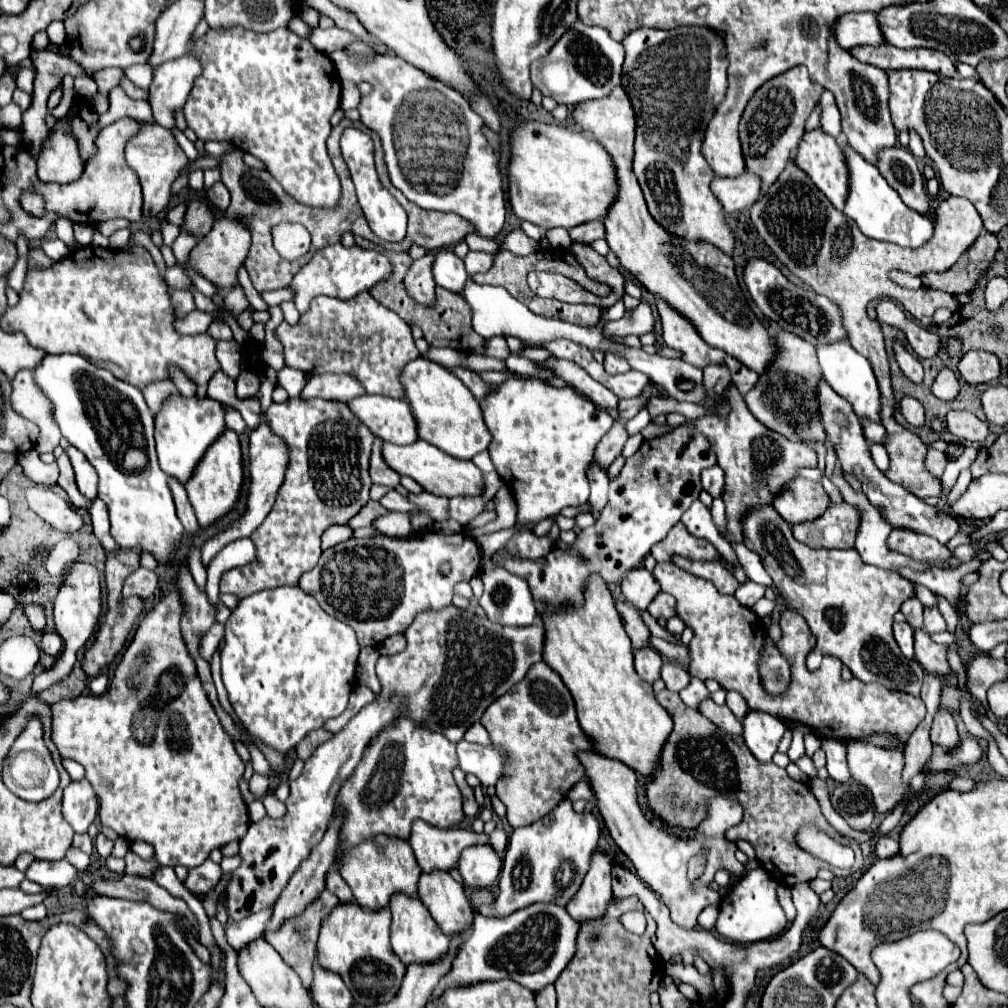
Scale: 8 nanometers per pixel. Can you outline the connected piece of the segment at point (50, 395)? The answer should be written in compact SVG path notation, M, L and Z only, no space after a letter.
M45 355L33 371L33 381L43 391L43 395L51 401L53 405L51 415L61 435L73 447L77 447L97 469L99 497L109 507L111 535L117 541L117 545L123 549L139 545L141 551L153 553L159 563L169 561L173 551L177 549L179 537L183 533L183 525L175 515L173 497L167 485L169 477L161 471L157 463L155 441L153 441L153 413L147 407L141 391L135 385L117 379L107 369L99 369L91 365L81 355Z

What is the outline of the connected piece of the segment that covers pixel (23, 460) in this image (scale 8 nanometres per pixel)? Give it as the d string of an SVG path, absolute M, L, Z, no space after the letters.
M27 451L25 455L17 457L19 465L23 467L25 475L35 481L37 485L55 485L59 477L59 469L56 461L53 463L43 463L37 455L37 451Z

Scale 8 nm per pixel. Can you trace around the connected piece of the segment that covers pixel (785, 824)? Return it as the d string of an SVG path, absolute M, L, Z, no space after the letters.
M663 689L661 693L657 693L657 701L669 711L673 719L673 731L663 745L659 765L645 785L647 805L661 821L669 823L671 829L685 829L695 821L701 823L707 817L709 799L723 795L735 799L743 807L743 821L737 827L727 829L727 839L749 841L755 849L757 859L761 861L765 871L775 875L773 879L777 879L777 883L793 887L797 883L815 879L819 869L829 869L837 877L847 877L863 869L859 843L853 845L853 849L857 851L857 867L853 867L853 871L837 869L797 845L795 835L803 825L817 825L823 833L837 839L839 843L849 843L847 837L835 833L835 829L825 821L815 795L805 783L793 781L787 771L777 767L775 763L759 763L757 759L753 759L741 735L727 733L697 709L687 707L681 701L679 693Z

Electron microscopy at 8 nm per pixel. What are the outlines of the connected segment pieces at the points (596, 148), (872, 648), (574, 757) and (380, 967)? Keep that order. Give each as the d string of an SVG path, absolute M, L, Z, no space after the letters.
M529 121L517 125L509 135L509 147L511 147L511 161L507 167L507 179L509 179L509 205L513 213L529 221L543 231L549 231L553 227L565 227L573 229L575 225L603 219L609 205L615 197L615 167L607 155L607 151L591 137L587 137L581 131L573 131L569 127L551 125L551 123L539 123Z
M769 503L749 509L741 519L741 527L743 543L761 557L787 607L805 617L817 639L809 655L809 669L817 669L819 655L833 655L863 683L875 681L915 697L921 693L923 667L901 655L891 633L893 615L907 597L915 595L911 581L895 571L881 571L863 563L855 549L811 549L799 543L791 533L791 525Z
M543 661L535 663L509 695L493 701L483 713L481 723L489 731L491 741L511 753L507 777L497 783L497 797L505 803L507 821L513 829L541 819L567 797L577 781L587 779L577 753L595 753L597 749L593 747L593 739L579 727L569 689Z
M339 903L321 923L317 963L323 969L341 975L355 1001L363 1007L373 1007L393 999L405 975L405 963L397 959L389 943L389 923L391 911L387 907L371 911L357 903Z

